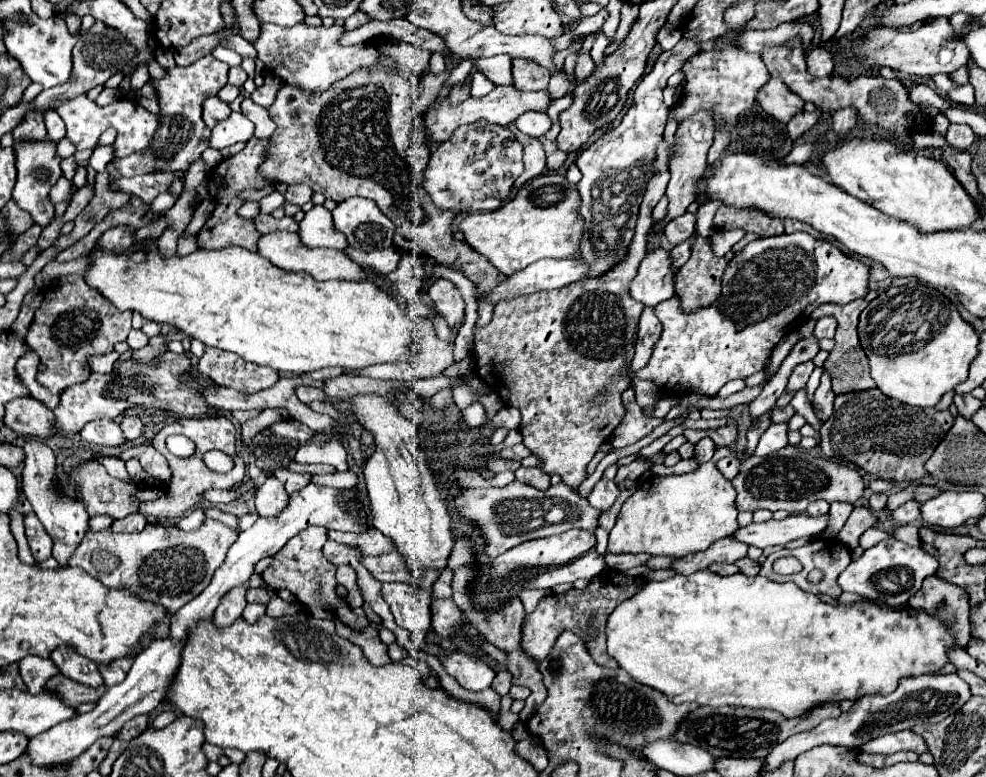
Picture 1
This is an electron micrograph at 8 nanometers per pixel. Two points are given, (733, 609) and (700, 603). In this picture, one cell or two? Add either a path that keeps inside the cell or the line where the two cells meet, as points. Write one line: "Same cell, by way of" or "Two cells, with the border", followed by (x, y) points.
Same cell, by way of (717, 605)

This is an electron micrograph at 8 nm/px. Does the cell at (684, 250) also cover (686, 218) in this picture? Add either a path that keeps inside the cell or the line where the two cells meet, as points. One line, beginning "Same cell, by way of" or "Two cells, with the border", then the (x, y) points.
Two cells, with the border (675, 246), (680, 245), (683, 241), (685, 241), (685, 239), (688, 239), (694, 233), (695, 230)

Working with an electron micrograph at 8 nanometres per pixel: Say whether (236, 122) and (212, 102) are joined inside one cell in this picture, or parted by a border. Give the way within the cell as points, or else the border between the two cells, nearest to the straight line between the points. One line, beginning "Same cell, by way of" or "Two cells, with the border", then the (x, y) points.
Two cells, with the border (211, 130), (217, 126), (217, 123), (229, 117), (232, 112)

